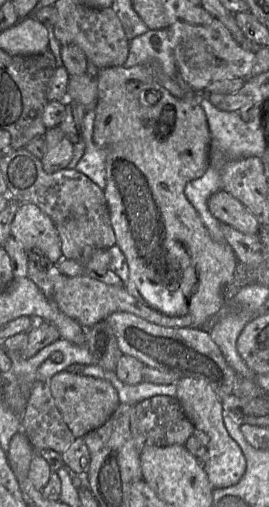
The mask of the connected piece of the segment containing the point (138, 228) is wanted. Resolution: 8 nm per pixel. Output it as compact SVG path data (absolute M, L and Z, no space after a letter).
M145 61L144 63L131 67L113 66L98 70L96 74L98 97L95 106L93 141L98 147L106 150L106 187L104 193L109 209L111 225L115 234L115 245L118 246L124 254L129 268L129 280L125 284L127 292L142 303L165 315L189 315L193 318L196 327L202 327L227 304L224 290L234 279L238 260L228 244L216 242L211 238L197 211L184 194L186 184L204 175L210 166L209 150L211 136L206 115L198 103L200 96L207 95L198 94L193 91L178 74L178 83L184 90L185 95L182 98L173 96L166 88L157 82L156 65L158 65L156 61Z

